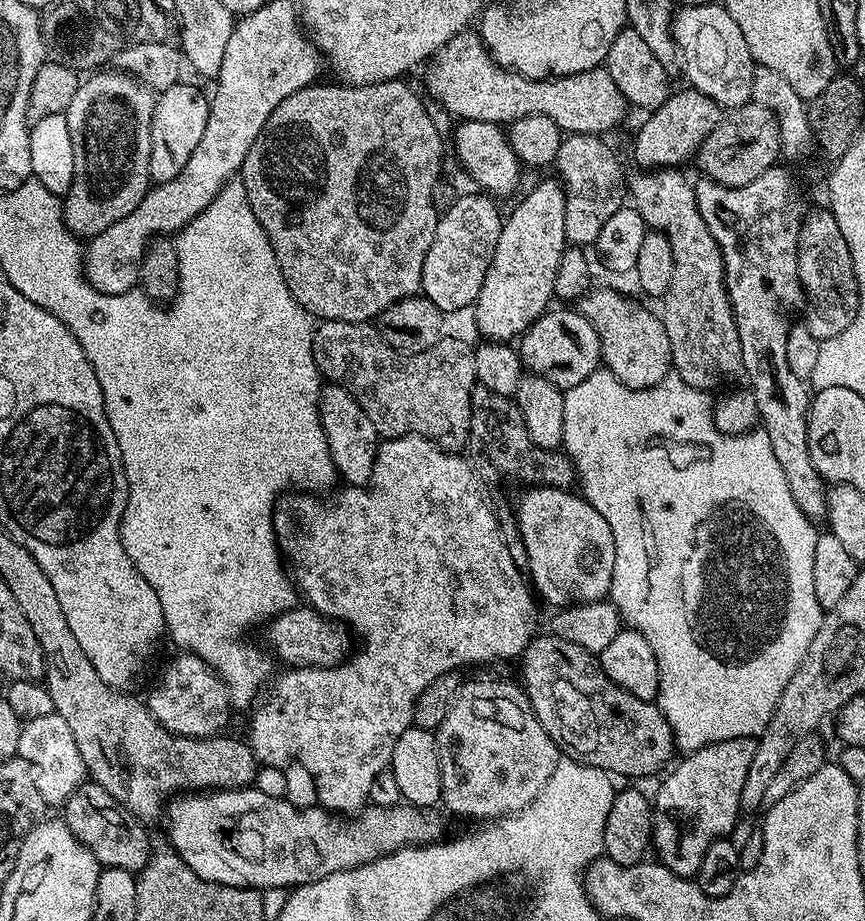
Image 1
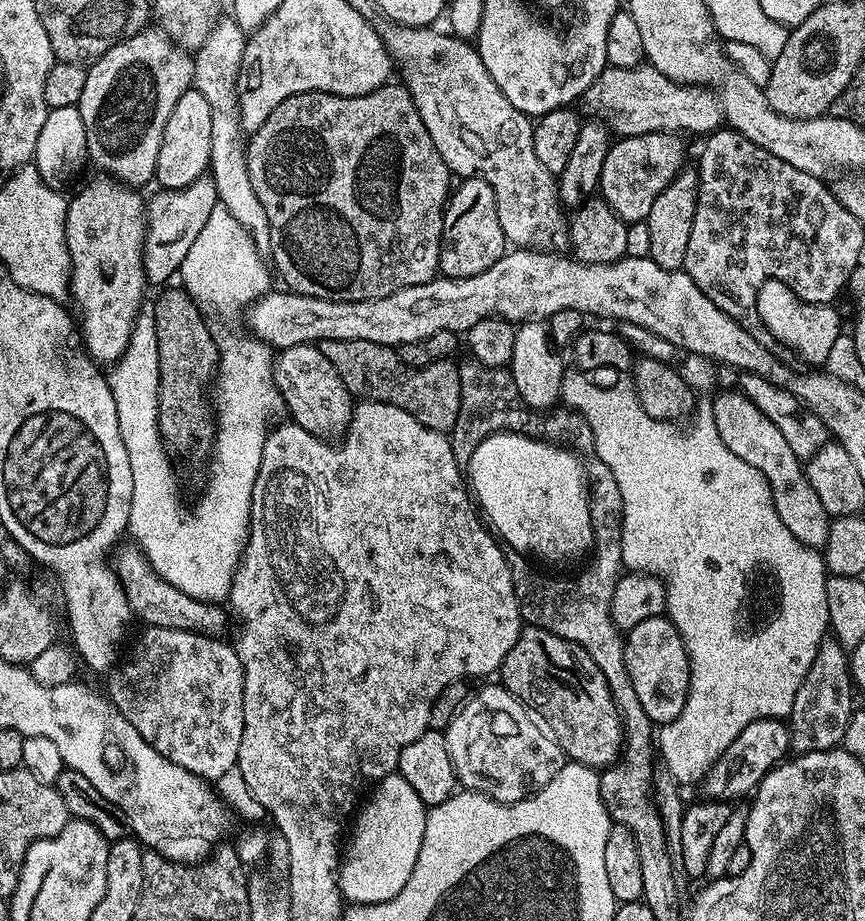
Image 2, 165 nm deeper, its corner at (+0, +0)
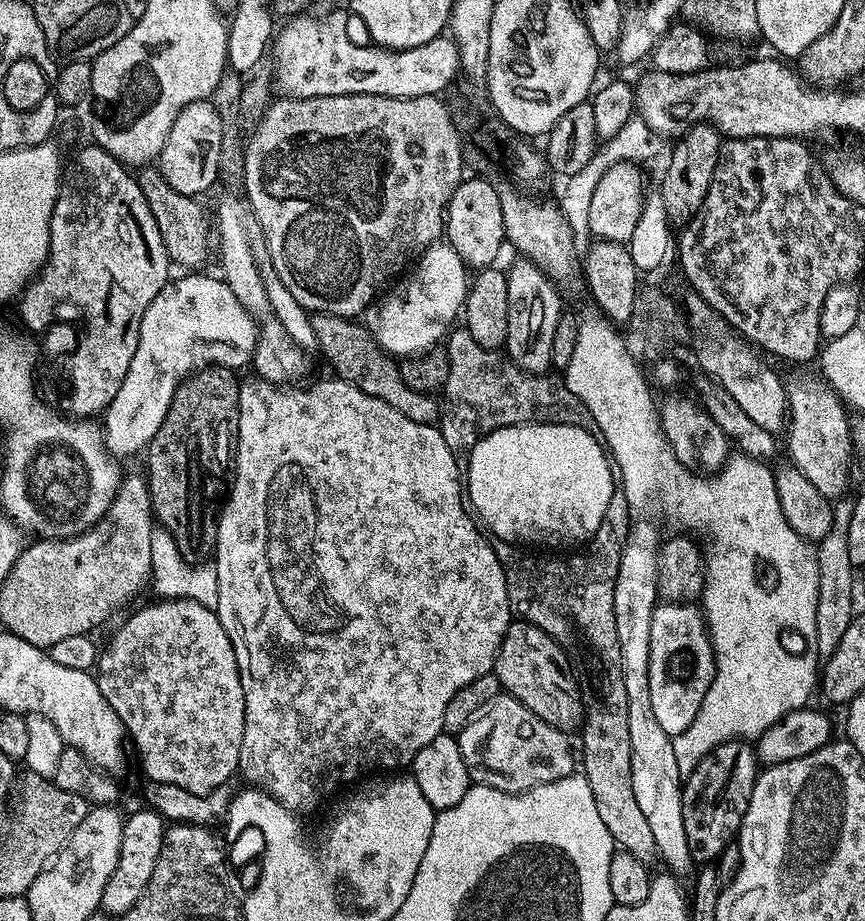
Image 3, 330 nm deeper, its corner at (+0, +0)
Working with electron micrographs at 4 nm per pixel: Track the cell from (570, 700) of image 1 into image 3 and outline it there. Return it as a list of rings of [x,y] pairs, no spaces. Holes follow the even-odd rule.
[[[523,618],[513,619],[500,643],[494,669],[500,687],[507,695],[522,702],[522,706],[561,730],[575,729],[582,720],[576,682],[568,666],[568,656],[538,626]]]

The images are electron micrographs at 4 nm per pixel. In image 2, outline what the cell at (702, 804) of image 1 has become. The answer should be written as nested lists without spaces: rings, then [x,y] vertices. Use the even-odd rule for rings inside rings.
[[[762,718],[750,722],[750,726],[746,726],[746,730],[742,730],[742,734],[738,734],[738,738],[734,738],[734,742],[726,746],[723,754],[705,773],[702,779],[703,795],[725,802],[736,802],[732,800],[738,799],[739,796],[747,797],[755,793],[764,775],[781,763],[789,752],[790,728],[783,719]]]

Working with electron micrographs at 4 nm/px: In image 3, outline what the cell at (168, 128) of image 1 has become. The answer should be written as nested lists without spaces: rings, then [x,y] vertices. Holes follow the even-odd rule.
[[[211,99],[190,102],[174,118],[174,126],[170,126],[170,134],[166,134],[166,142],[158,157],[160,172],[178,190],[178,194],[203,197],[203,192],[222,176],[222,161],[226,155],[224,148],[224,129],[226,123],[219,116]]]

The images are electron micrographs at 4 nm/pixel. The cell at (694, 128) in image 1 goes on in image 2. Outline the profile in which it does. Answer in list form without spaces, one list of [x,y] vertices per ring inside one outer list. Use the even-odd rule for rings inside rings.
[[[651,132],[617,139],[606,154],[600,175],[599,193],[610,210],[625,224],[647,221],[654,198],[670,186],[670,182],[685,167],[683,135],[675,132]]]

